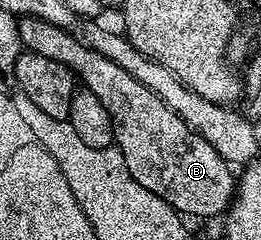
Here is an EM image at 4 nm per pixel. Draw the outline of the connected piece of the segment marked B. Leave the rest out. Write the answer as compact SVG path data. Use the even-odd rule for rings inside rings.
M18 17L17 27L19 40L28 53L47 56L47 60L55 60L68 67L79 79L80 85L90 90L99 99L99 104L107 108L107 116L111 116L113 121L113 141L117 151L121 153L123 160L127 160L127 172L131 172L131 176L135 176L135 180L139 180L139 184L143 184L147 192L171 204L171 208L182 216L194 214L197 218L213 218L216 214L221 216L228 211L235 193L235 174L229 171L232 170L230 163L224 162L219 152L215 152L215 148L211 148L211 144L203 140L203 136L193 131L175 111L167 108L167 104L163 104L163 100L159 100L159 96L155 96L151 88L139 84L139 80L119 68L115 60L99 56L99 52L86 46L80 37L55 24L47 24L47 20Z

